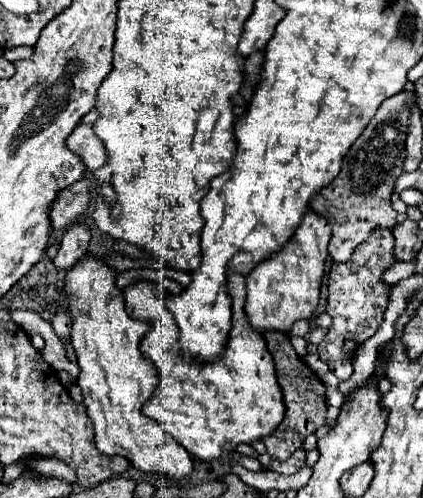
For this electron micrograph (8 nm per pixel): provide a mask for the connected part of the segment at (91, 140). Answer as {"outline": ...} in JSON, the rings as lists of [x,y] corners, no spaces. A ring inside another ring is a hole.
{"outline":[[[77,125],[65,143],[69,151],[81,157],[87,171],[95,171],[105,163],[105,147],[91,125]]]}

